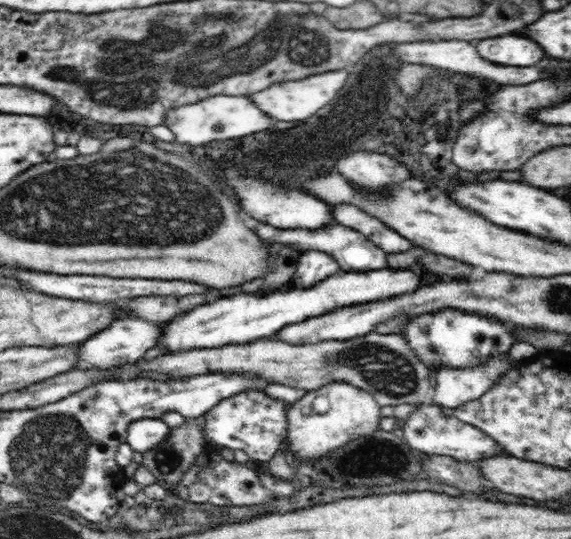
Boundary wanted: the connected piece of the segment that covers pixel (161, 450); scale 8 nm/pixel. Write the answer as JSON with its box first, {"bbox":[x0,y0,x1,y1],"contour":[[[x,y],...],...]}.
{"bbox":[142,419,210,483],"contour":[[[186,419],[182,425],[172,428],[167,438],[154,447],[143,452],[142,463],[157,480],[167,483],[179,482],[182,474],[210,448],[203,428],[195,419]]]}

